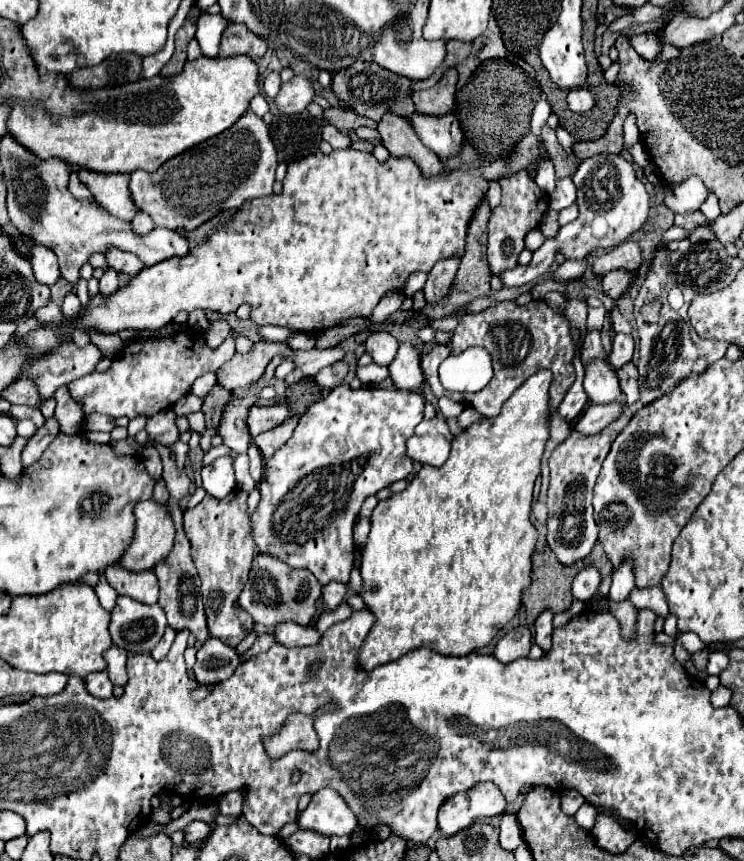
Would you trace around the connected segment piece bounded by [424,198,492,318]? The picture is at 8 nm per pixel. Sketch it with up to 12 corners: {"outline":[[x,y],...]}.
{"outline":[[488,198],[468,224],[466,248],[452,290],[428,318],[440,318],[490,288]]}

